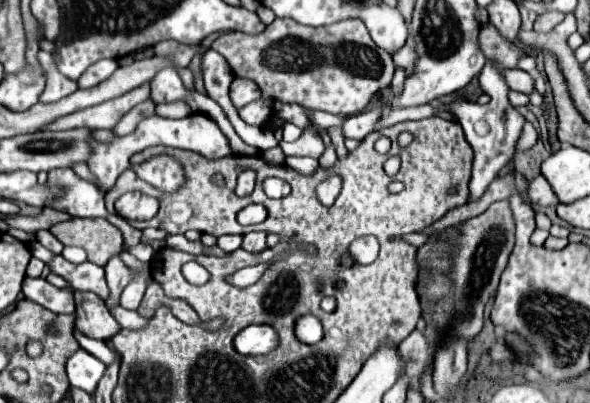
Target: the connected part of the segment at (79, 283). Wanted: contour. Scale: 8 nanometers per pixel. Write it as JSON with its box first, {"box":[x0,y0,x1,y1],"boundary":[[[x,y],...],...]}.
{"box":[48,256,108,298],"boundary":[[[54,256],[48,262],[48,268],[62,276],[72,290],[90,290],[96,292],[100,298],[108,298],[108,286],[104,280],[104,268],[96,266],[92,262],[84,262],[84,264],[72,264],[68,260],[64,260],[62,256]]]}

